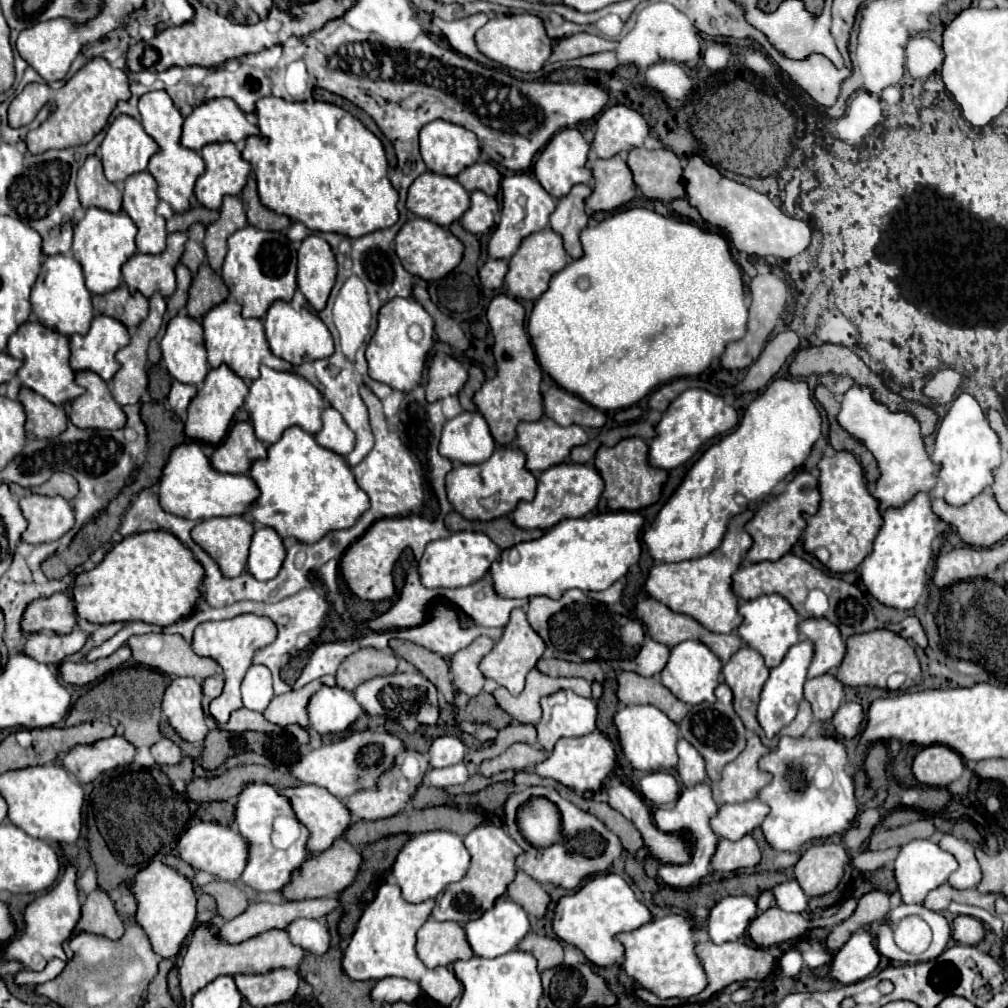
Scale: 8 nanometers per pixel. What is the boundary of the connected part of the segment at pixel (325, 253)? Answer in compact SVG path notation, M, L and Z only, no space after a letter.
M316 235L306 237L298 249L298 289L316 311L326 307L334 281L336 259L332 247Z

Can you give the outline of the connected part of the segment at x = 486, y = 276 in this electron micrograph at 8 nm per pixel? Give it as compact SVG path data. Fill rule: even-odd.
M488 259L480 269L480 281L488 289L498 289L508 273L508 261L504 259Z

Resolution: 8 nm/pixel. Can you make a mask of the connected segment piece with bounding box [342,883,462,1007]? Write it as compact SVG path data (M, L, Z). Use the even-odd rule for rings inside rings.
M384 883L376 899L366 907L364 915L360 917L356 931L348 943L348 949L344 951L342 967L350 979L366 981L366 979L384 979L384 977L406 977L416 983L420 983L422 991L426 991L434 1001L448 1007L458 993L462 991L460 981L452 971L446 967L434 967L428 969L420 957L416 955L416 933L426 923L434 909L434 901L424 903L408 903L402 897L402 891L396 883Z

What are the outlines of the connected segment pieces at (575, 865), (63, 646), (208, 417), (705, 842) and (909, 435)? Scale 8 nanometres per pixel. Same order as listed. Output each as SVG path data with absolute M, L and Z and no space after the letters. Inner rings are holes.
M524 787L516 793L510 795L510 799L506 801L504 805L504 811L506 811L506 827L508 827L508 833L510 837L526 849L526 855L520 855L516 865L518 869L522 869L524 873L528 873L532 879L536 879L538 883L552 883L556 887L562 887L562 889L576 889L580 887L582 881L586 881L588 877L594 877L594 875L600 875L600 873L606 873L612 863L616 859L620 859L622 855L622 843L618 839L618 835L614 835L598 817L594 817L592 813L588 811L582 811L580 807L576 807L574 803L570 803L568 799L560 797L554 789L550 787ZM536 795L544 795L548 797L560 811L560 817L562 817L562 839L550 847L532 847L520 833L518 825L516 825L516 815L518 815L518 809L522 805L526 805L530 799L534 799Z
M74 629L68 635L46 635L46 633L34 633L24 643L24 653L36 661L42 661L46 665L58 665L64 661L64 657L76 653L86 643L88 633L82 629Z
M220 365L218 369L212 369L204 381L204 385L200 387L200 393L196 395L196 401L192 401L192 405L188 407L188 421L186 421L186 435L192 441L204 441L210 445L218 445L230 427L230 421L236 413L238 407L242 407L244 397L248 393L248 385L236 375L232 373L232 369L228 369L226 365Z
M700 783L700 785L694 785L694 787L688 787L688 789L682 789L676 805L672 809L656 809L654 811L654 823L660 831L666 831L666 833L676 833L676 835L686 835L692 843L692 855L690 855L690 861L684 863L684 865L669 865L661 864L658 867L658 877L674 887L674 889L688 889L690 885L698 883L702 877L710 875L712 871L712 857L716 853L716 845L720 841L720 837L712 831L710 827L710 819L718 813L718 805L714 803L712 799L712 789L708 783Z
M854 385L842 397L842 409L838 413L838 421L848 433L860 437L860 441L868 445L868 449L872 451L872 455L880 465L882 475L876 481L876 491L874 491L880 511L886 511L888 507L904 505L904 501L912 499L918 491L930 491L936 485L938 479L936 473L940 465L934 463L932 457L928 455L924 437L920 433L920 423L912 413L892 411L888 405L874 399L872 389Z

